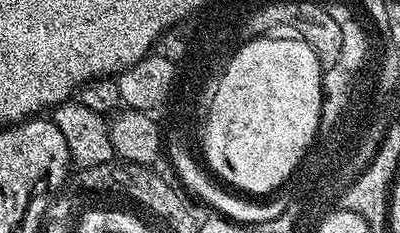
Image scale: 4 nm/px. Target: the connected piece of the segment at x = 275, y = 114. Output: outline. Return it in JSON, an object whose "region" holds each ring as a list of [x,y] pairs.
{"region":[[[261,37],[251,40],[233,62],[226,62],[225,70],[227,73],[218,77],[219,96],[211,107],[211,124],[205,120],[201,124],[206,167],[240,193],[270,194],[278,179],[286,177],[292,165],[301,160],[301,148],[309,148],[315,138],[322,112],[324,69],[305,41]]]}

